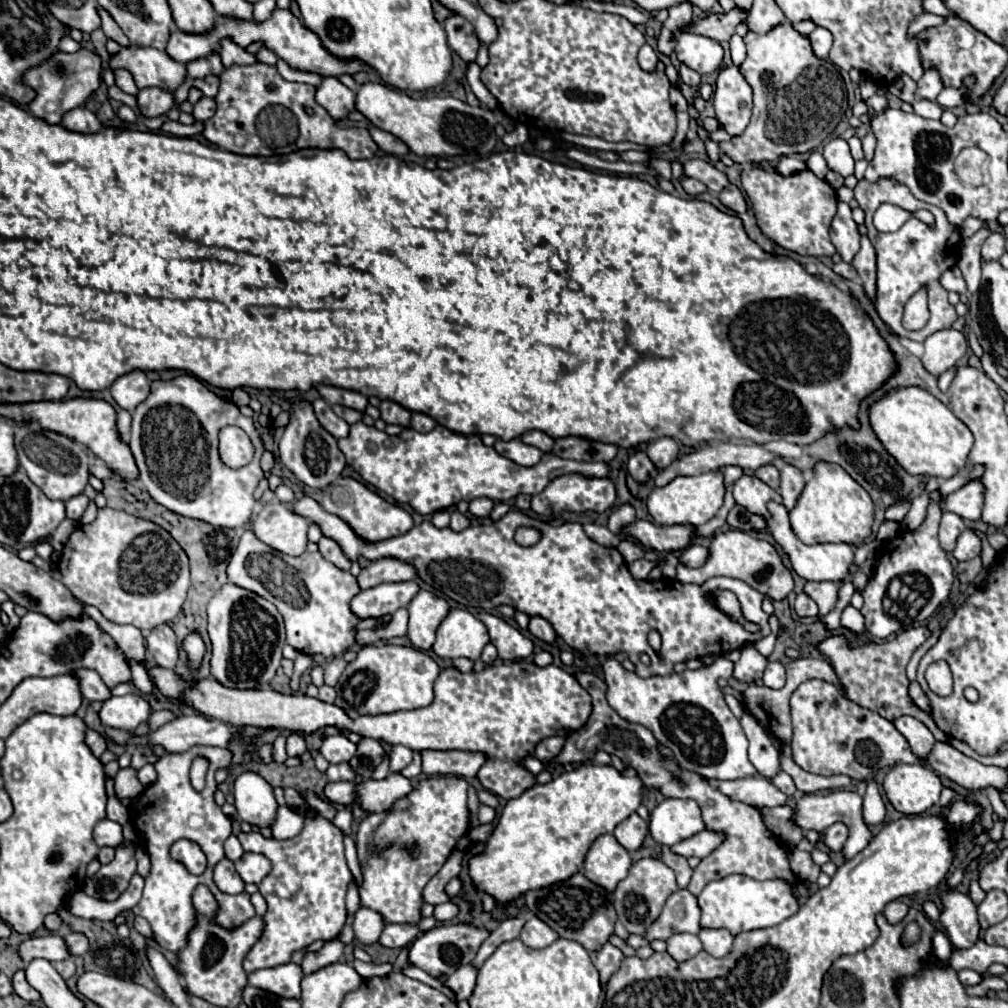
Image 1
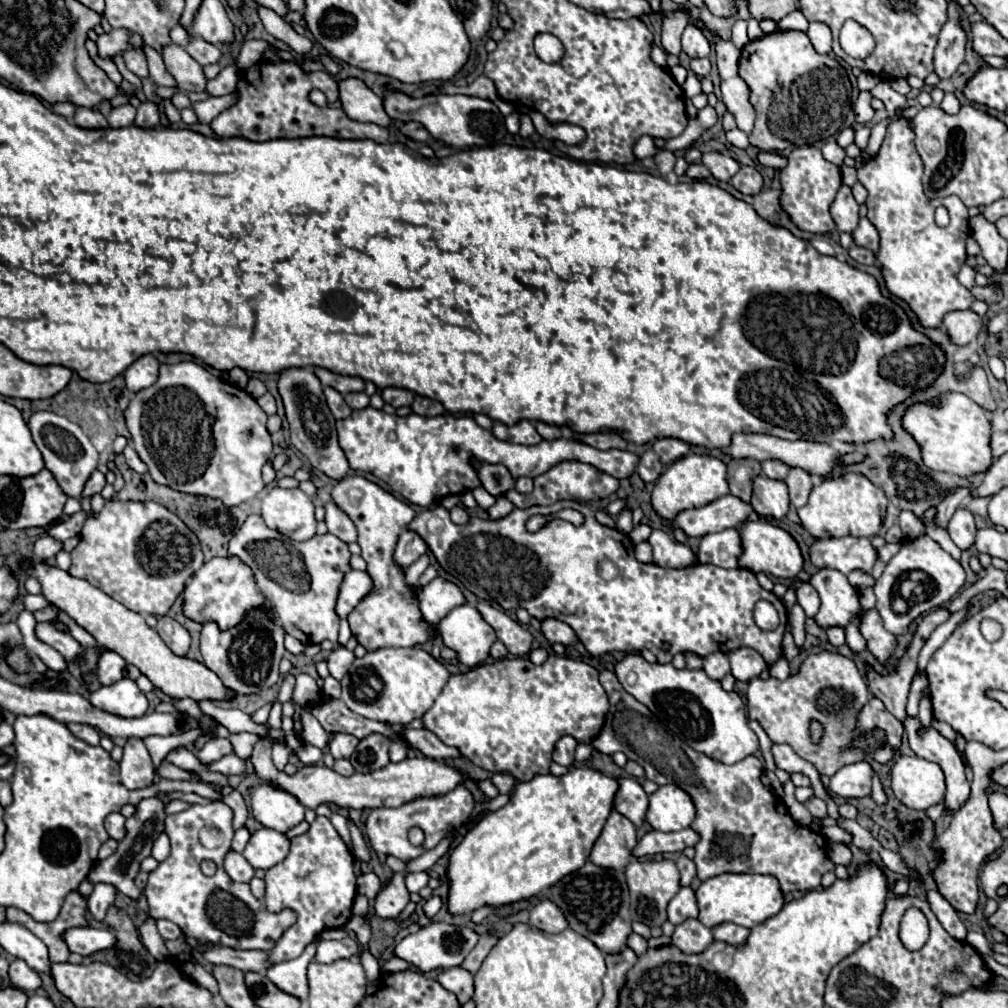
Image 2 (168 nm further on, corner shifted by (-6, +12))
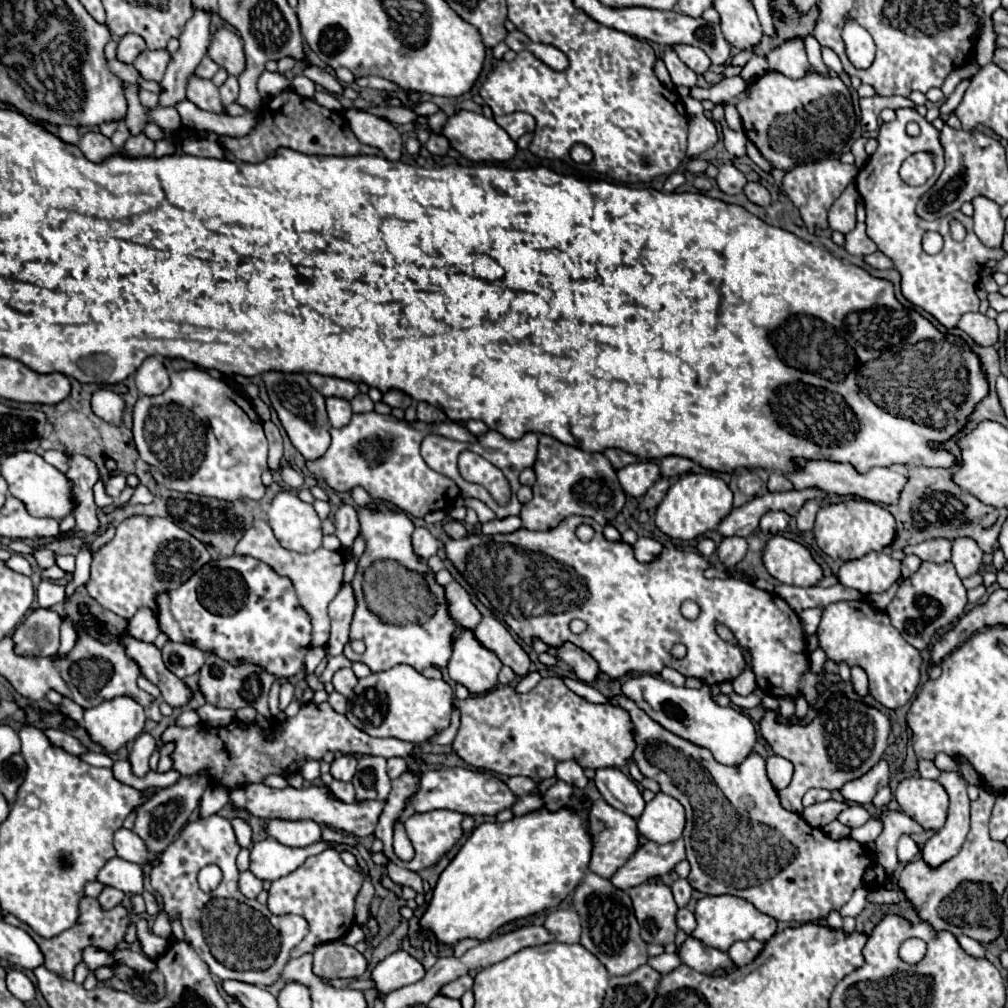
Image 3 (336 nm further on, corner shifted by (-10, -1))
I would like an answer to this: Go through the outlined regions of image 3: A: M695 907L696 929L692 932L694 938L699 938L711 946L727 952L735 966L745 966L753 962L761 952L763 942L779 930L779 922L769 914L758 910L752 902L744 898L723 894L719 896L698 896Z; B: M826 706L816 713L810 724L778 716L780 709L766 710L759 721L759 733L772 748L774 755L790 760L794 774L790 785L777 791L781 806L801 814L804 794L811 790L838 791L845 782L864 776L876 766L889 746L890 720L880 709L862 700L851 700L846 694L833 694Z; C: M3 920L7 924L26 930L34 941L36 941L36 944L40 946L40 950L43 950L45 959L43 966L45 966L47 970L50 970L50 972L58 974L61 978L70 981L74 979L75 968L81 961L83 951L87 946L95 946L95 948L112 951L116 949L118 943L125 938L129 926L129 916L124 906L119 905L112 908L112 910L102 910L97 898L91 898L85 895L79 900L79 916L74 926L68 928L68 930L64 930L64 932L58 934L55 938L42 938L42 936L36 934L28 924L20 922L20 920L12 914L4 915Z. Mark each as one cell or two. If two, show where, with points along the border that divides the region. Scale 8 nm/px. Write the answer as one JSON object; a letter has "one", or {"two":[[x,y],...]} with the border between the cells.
{"A":{"two":[[762,943],[758,939],[740,939],[735,941],[727,951]]},"B":"one","C":"one"}

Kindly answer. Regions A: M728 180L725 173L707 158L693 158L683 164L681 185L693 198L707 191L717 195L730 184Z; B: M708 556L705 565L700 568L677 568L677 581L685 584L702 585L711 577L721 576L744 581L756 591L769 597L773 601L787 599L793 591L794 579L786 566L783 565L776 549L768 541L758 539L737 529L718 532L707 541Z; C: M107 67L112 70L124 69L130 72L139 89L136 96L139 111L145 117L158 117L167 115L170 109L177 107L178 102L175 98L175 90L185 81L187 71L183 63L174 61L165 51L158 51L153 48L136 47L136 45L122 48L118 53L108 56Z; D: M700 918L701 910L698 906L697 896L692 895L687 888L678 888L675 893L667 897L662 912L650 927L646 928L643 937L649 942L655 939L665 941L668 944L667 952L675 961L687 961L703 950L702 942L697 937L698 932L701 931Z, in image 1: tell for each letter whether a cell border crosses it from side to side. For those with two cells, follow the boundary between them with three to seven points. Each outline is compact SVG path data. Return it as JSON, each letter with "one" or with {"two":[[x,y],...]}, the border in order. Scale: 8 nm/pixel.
{"A":{"two":[[683,176],[690,176],[699,180],[707,190]]},"B":"one","C":{"two":[[139,90],[147,86],[157,86],[174,92]]},"D":{"two":[[696,935],[690,932],[676,932],[665,941]]}}

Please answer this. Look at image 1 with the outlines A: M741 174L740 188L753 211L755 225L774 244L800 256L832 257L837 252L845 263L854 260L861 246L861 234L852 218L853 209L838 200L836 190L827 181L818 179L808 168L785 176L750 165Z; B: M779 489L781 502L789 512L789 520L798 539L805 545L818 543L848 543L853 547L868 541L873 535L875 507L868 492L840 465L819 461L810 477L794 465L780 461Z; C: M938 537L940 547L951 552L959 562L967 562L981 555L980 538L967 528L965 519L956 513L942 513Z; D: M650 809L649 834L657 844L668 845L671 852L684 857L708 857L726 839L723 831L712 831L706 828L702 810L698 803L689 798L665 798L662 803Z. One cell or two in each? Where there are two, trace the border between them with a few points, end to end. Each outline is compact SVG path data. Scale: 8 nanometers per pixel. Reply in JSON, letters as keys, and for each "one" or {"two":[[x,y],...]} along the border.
{"A":{"two":[[838,200],[828,230],[831,244],[837,251]]},"B":{"two":[[806,478],[801,493],[789,512]]},"C":{"two":[[967,528],[957,537],[951,552]]},"D":{"two":[[706,829],[704,828],[700,832],[696,832],[670,847]]}}

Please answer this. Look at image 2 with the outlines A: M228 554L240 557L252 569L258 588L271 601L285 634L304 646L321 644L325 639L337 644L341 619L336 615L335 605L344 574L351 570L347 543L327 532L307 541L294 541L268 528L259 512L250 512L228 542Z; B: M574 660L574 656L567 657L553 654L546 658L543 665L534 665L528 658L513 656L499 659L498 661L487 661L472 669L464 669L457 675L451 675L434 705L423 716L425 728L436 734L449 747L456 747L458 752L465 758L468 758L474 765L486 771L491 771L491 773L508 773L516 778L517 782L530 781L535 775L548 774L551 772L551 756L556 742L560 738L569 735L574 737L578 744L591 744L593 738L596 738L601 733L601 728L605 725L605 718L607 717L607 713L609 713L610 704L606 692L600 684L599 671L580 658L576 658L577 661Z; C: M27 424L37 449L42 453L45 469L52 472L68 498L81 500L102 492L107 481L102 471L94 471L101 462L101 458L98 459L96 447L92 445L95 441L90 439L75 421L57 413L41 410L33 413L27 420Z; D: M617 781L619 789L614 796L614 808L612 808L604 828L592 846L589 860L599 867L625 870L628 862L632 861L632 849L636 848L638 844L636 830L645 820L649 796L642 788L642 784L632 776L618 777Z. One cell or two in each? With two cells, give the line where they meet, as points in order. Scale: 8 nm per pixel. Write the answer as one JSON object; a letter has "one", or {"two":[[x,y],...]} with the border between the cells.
{"A":"one","B":"one","C":{"two":[[94,471],[84,484],[80,494],[81,497]]},"D":{"two":[[612,808],[621,812],[636,828]]}}

